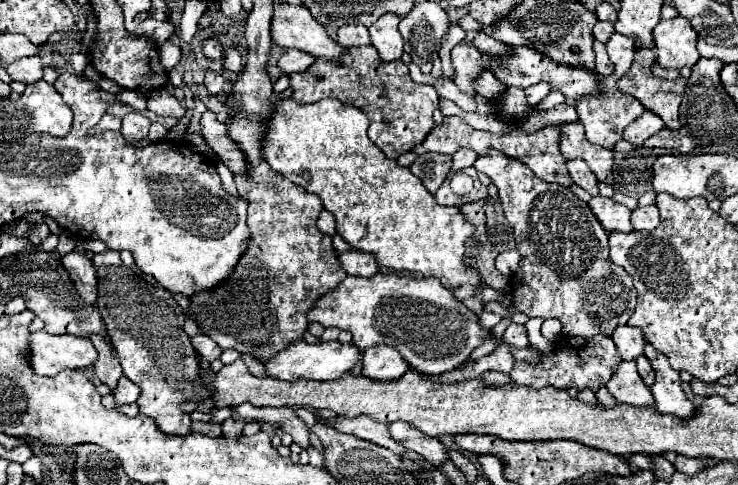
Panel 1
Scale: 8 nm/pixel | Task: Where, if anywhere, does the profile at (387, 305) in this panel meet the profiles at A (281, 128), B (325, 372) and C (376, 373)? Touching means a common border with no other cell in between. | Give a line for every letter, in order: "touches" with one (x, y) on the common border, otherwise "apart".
A: touches (448, 290)
B: touches (358, 346)
C: touches (394, 348)

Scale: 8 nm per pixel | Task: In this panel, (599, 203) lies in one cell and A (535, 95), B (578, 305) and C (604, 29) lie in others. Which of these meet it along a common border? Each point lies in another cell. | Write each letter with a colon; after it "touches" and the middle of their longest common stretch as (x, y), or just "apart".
A: apart
B: touches (597, 218)
C: apart

